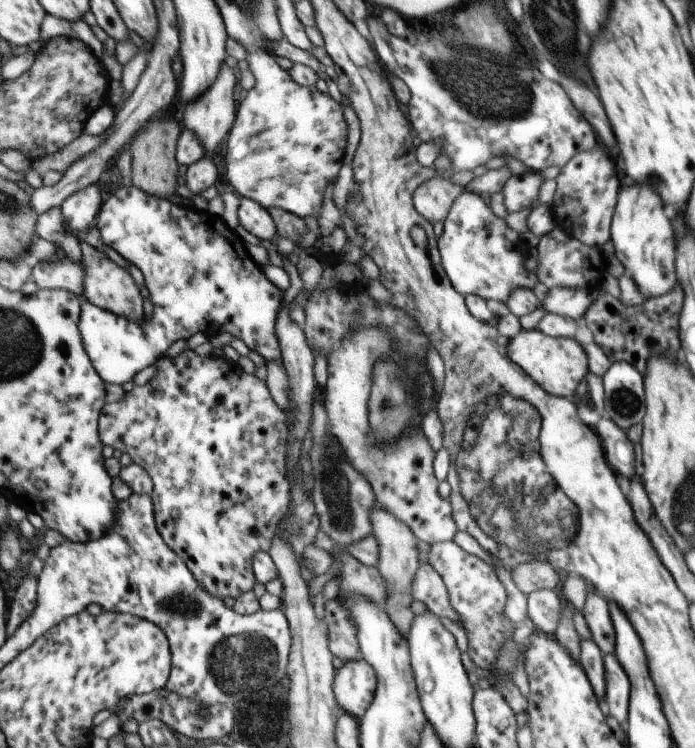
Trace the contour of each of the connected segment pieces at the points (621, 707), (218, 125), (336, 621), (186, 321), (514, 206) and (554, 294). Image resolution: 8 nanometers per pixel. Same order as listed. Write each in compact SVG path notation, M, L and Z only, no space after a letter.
M613 653L602 655L602 661L604 662L606 688L603 706L623 728L625 718L627 718L627 696L629 696L630 684L627 675L622 671L621 665Z
M221 66L219 74L213 82L213 88L209 88L209 92L203 92L199 98L191 100L185 106L185 128L190 130L204 146L204 156L211 157L213 149L227 134L229 134L235 116L235 100L233 100L233 90L235 90L235 74L229 66Z
M330 599L324 605L323 620L328 626L326 639L331 654L343 662L359 658L356 626L337 599Z
M130 185L118 188L101 203L96 225L102 243L139 269L153 306L151 320L147 321L143 316L139 323L133 323L92 302L83 301L80 331L101 380L112 385L121 385L132 380L139 370L163 357L172 342L186 341L195 332L202 332L208 339L214 334L229 332L234 339L244 342L249 350L262 356L265 362L281 360L277 340L273 336L273 322L276 322L275 312L280 308L279 298L282 298L282 291L277 290L251 262L248 250L243 248L243 242L239 240L239 230L229 229L221 216L203 209L172 204Z
M525 168L521 174L511 174L503 183L503 202L508 213L529 208L537 200L537 191L544 182L539 172Z
M551 287L539 306L543 307L547 313L566 316L580 323L585 311L593 302L588 287L574 289Z

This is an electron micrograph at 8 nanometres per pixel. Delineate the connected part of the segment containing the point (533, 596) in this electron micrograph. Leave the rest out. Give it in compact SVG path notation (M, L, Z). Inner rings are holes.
M539 589L530 592L526 597L526 621L530 622L533 630L553 634L558 620L562 601L554 590Z

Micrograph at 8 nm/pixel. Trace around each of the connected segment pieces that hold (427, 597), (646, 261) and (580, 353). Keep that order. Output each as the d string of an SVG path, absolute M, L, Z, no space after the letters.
M421 563L412 580L412 600L423 602L429 613L440 614L452 622L457 622L457 614L451 608L448 594L441 577L429 563Z
M647 184L620 187L610 222L610 243L615 256L629 272L641 294L649 297L666 294L675 287L673 270L673 230L663 214L661 197Z
M521 329L517 335L509 339L508 356L514 363L517 363L545 393L558 397L568 398L581 378L587 372L587 361L585 360L585 348L574 338L550 337L539 329Z

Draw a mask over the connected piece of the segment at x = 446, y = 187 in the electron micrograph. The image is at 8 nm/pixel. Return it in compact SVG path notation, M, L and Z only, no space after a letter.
M433 175L412 192L413 208L431 224L444 220L460 190L449 179Z

